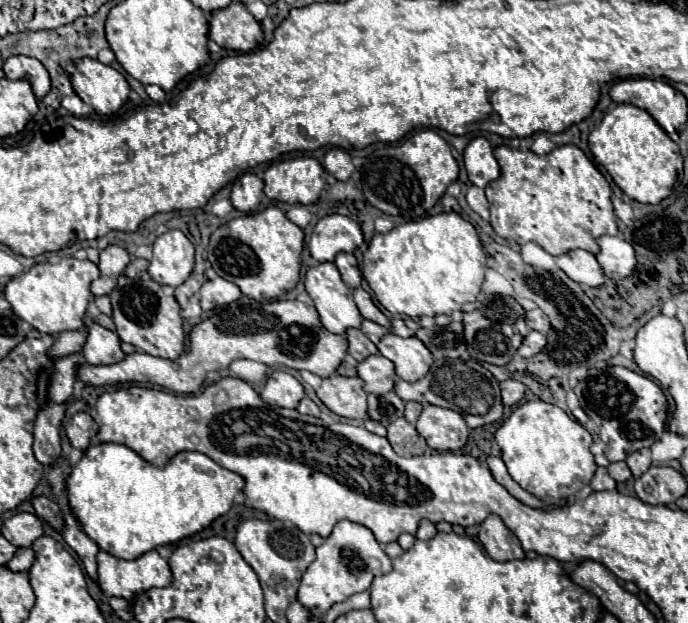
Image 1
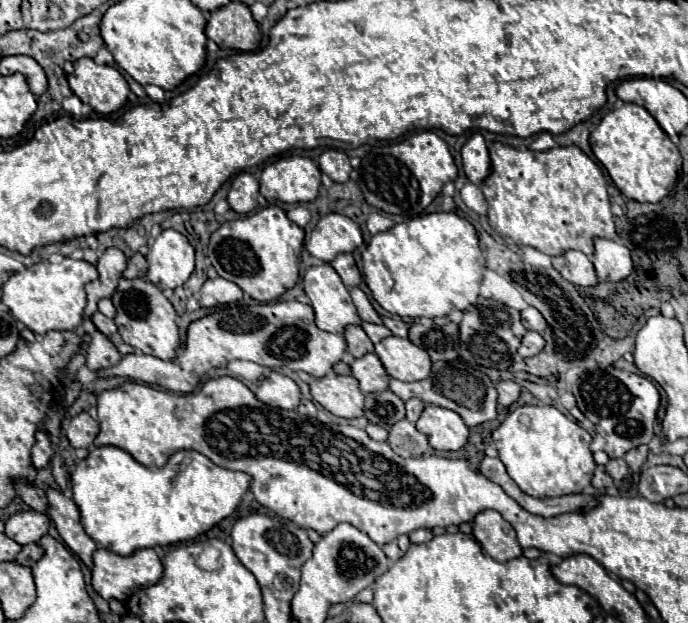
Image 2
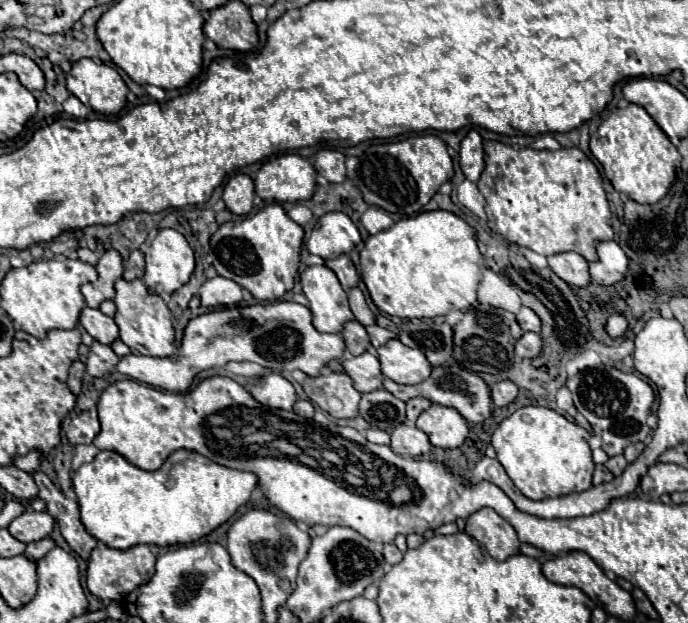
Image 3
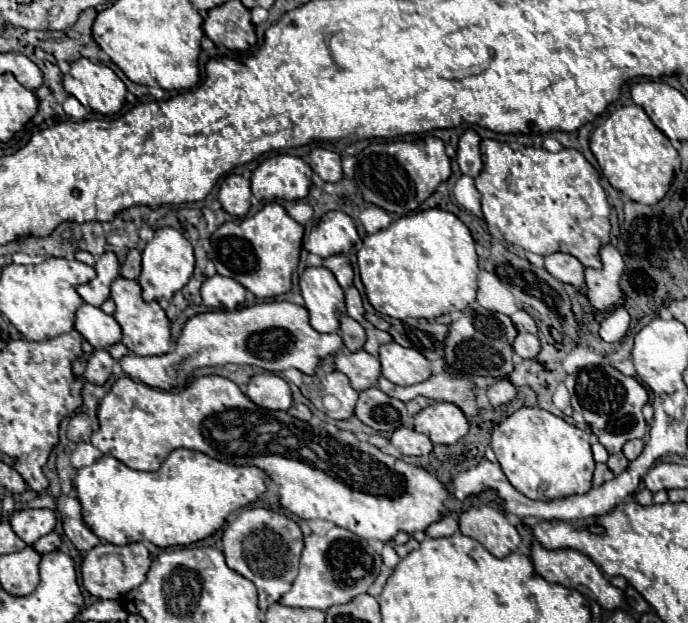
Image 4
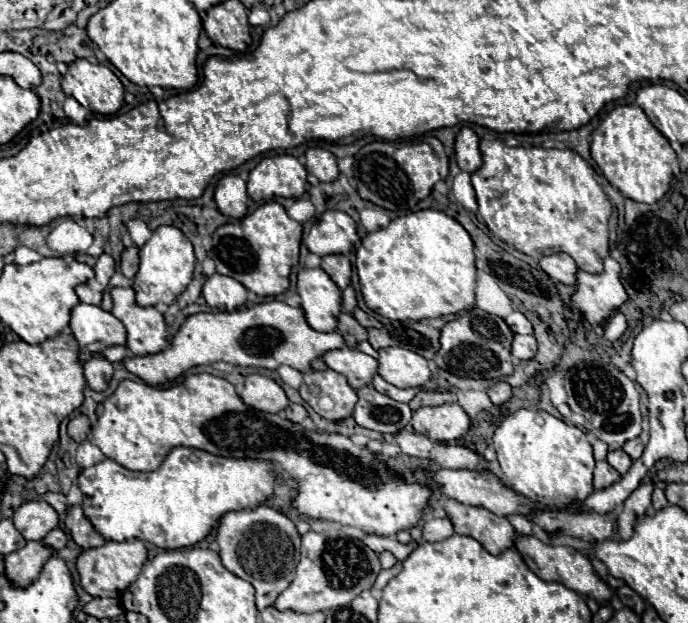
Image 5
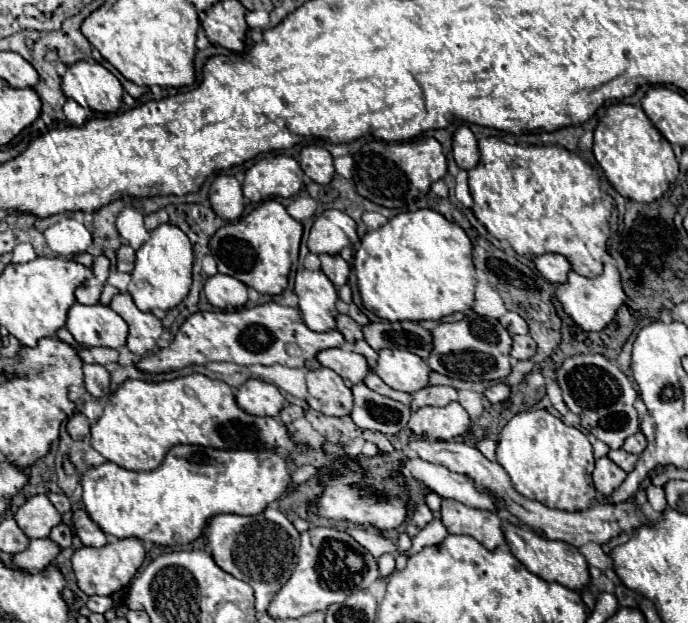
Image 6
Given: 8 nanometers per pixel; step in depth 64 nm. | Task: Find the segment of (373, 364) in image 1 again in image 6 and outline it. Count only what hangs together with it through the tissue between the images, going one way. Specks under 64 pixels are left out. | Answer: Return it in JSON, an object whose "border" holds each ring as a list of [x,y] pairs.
{"border":[[[326,348],[326,350],[318,352],[316,360],[322,366],[334,370],[344,380],[344,384],[348,384],[348,388],[360,384],[364,380],[364,376],[370,372],[364,356],[360,356],[348,348]]]}

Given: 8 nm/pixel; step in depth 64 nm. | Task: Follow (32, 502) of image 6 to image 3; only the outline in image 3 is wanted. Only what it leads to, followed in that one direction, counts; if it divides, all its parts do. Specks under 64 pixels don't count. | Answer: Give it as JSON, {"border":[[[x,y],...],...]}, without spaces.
{"border":[[[24,512],[20,516],[14,518],[14,522],[10,522],[8,532],[18,538],[24,544],[36,542],[46,538],[54,528],[54,518],[48,512]]]}

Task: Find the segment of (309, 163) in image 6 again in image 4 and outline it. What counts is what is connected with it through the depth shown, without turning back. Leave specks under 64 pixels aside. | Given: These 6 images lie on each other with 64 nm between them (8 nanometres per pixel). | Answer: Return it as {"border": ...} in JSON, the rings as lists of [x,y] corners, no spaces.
{"border":[[[314,148],[310,152],[310,168],[324,182],[338,182],[342,178],[340,154],[326,150],[326,148]]]}

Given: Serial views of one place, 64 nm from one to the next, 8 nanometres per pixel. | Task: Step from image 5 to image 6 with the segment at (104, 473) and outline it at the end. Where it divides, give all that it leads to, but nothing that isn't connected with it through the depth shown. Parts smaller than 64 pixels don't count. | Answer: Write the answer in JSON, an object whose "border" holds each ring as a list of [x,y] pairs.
{"border":[[[178,444],[168,450],[164,462],[152,472],[130,472],[114,462],[92,466],[82,476],[82,502],[90,518],[106,534],[112,534],[116,538],[134,536],[140,540],[150,540],[158,546],[180,546],[196,540],[206,528],[206,522],[216,514],[254,516],[260,514],[274,500],[284,498],[288,494],[288,488],[292,486],[292,474],[288,466],[290,462],[284,460],[284,456],[280,456],[278,452],[218,450],[196,444]]]}

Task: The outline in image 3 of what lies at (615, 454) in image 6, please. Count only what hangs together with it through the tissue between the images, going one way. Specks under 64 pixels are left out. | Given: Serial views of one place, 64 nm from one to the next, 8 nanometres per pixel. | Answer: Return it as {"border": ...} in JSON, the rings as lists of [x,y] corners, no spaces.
{"border":[[[620,454],[620,456],[612,456],[612,458],[608,458],[608,462],[606,462],[606,468],[614,474],[614,476],[620,476],[622,472],[624,472],[624,468],[626,468],[626,458]]]}

